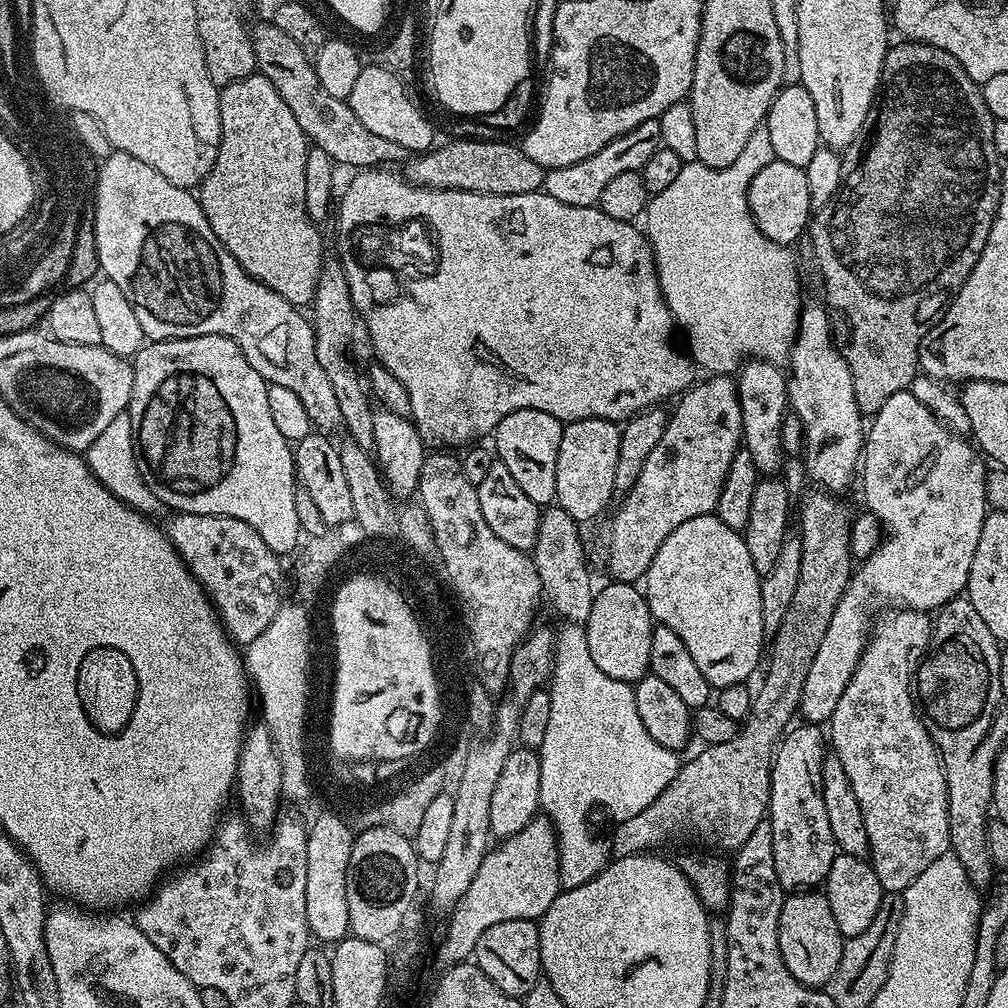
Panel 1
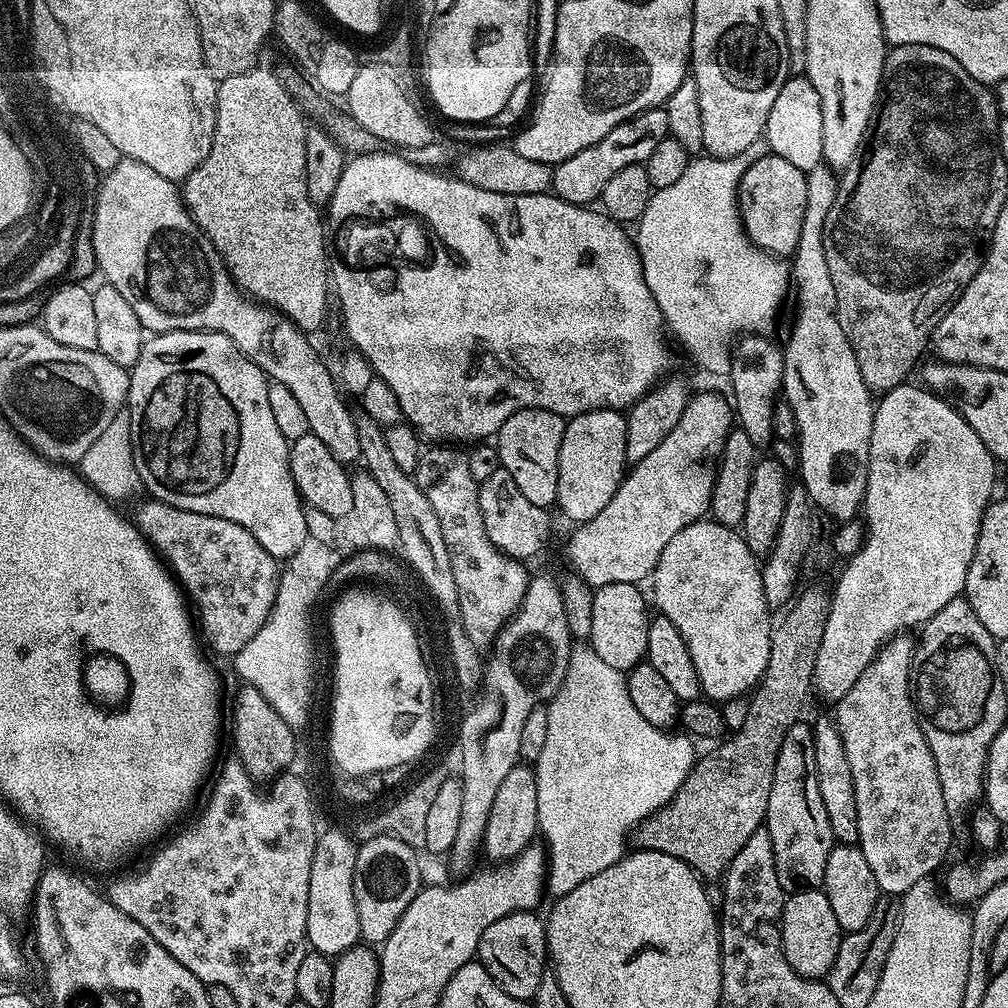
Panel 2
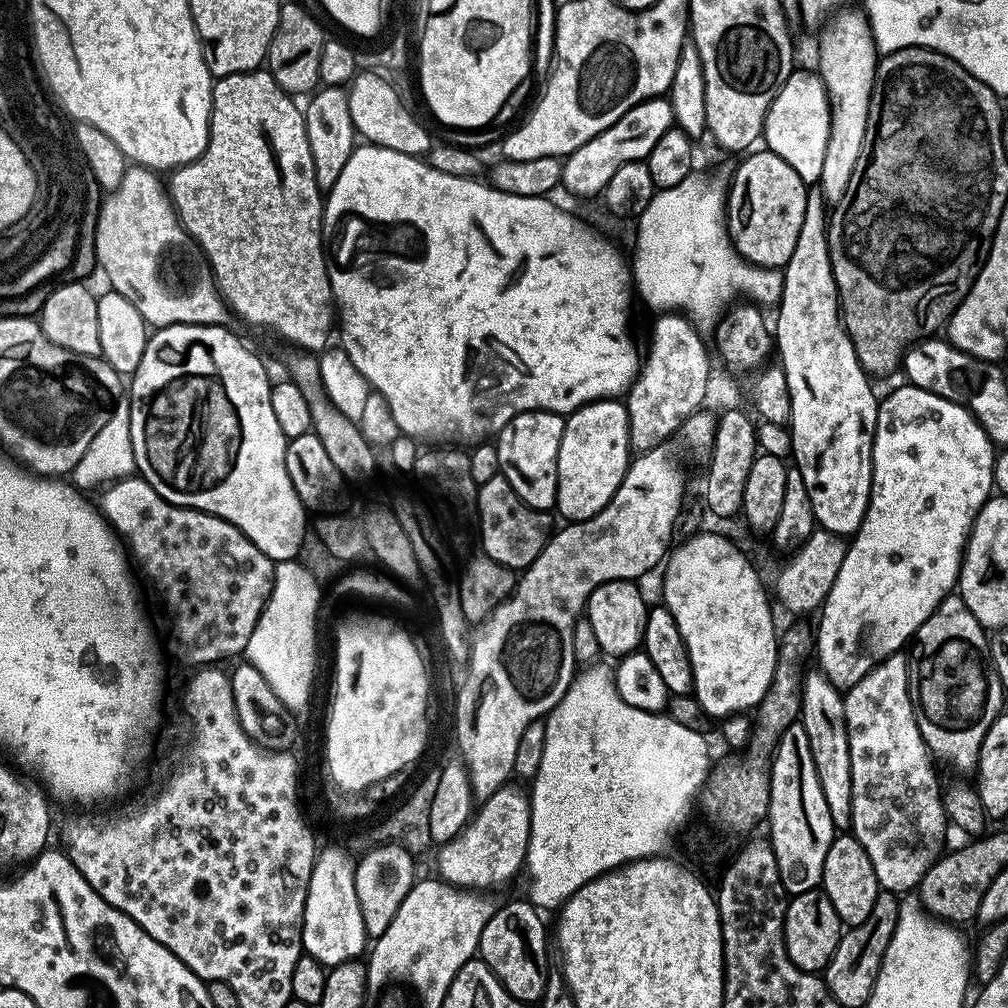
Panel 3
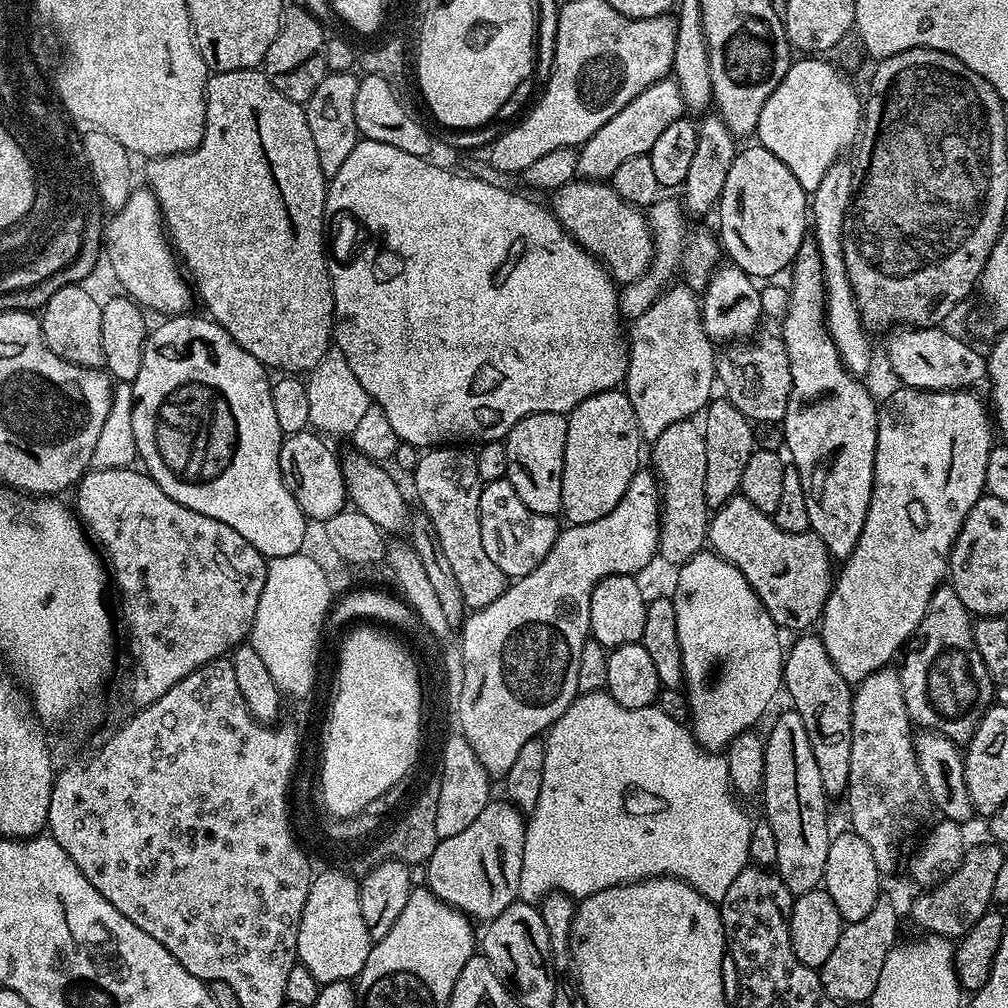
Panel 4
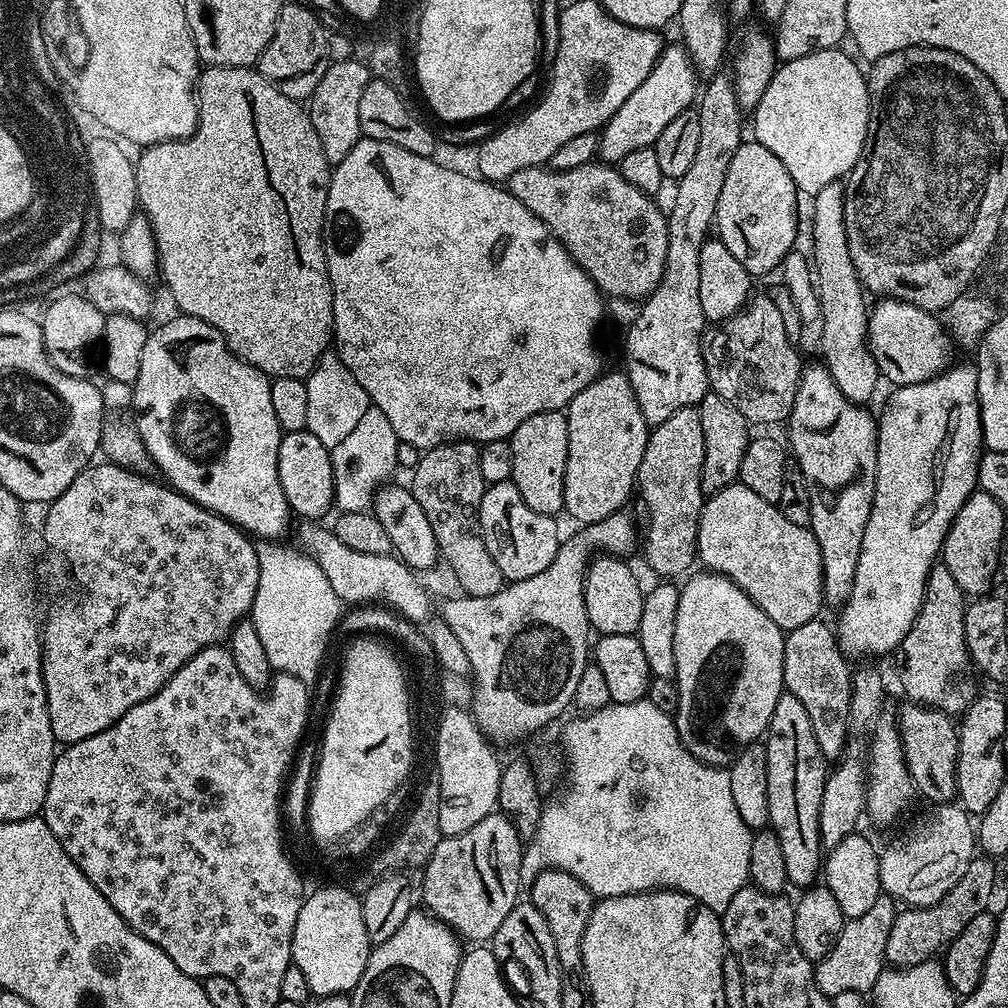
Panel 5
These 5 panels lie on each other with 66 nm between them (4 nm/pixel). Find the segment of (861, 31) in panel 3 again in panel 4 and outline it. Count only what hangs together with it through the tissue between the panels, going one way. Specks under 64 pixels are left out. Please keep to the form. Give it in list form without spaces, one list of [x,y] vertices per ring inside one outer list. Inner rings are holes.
[[[837,162],[826,170],[822,182],[818,182],[818,190],[810,194],[810,236],[815,240],[822,258],[822,274],[824,275],[824,324],[828,328],[830,338],[838,350],[845,370],[856,378],[864,378],[868,367],[872,364],[872,350],[868,346],[866,329],[860,322],[858,302],[854,298],[854,290],[850,286],[850,278],[846,274],[846,262],[842,258],[842,230],[848,217],[848,207],[852,204],[854,181],[852,164]]]

